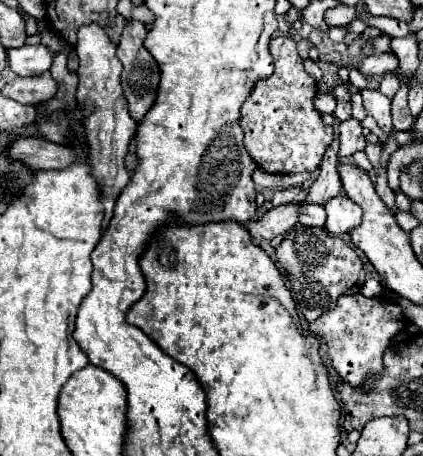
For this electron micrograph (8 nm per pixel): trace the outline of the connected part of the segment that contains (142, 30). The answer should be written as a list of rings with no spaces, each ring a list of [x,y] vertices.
[[[126,22],[122,38],[118,42],[118,50],[116,56],[122,62],[124,70],[122,70],[122,88],[126,92],[126,100],[128,100],[128,110],[132,114],[132,118],[138,122],[142,120],[142,116],[148,112],[148,108],[152,106],[154,98],[156,98],[156,88],[158,88],[158,80],[160,80],[160,70],[158,64],[152,60],[150,52],[144,48],[144,38],[146,38],[146,26],[142,22]]]

